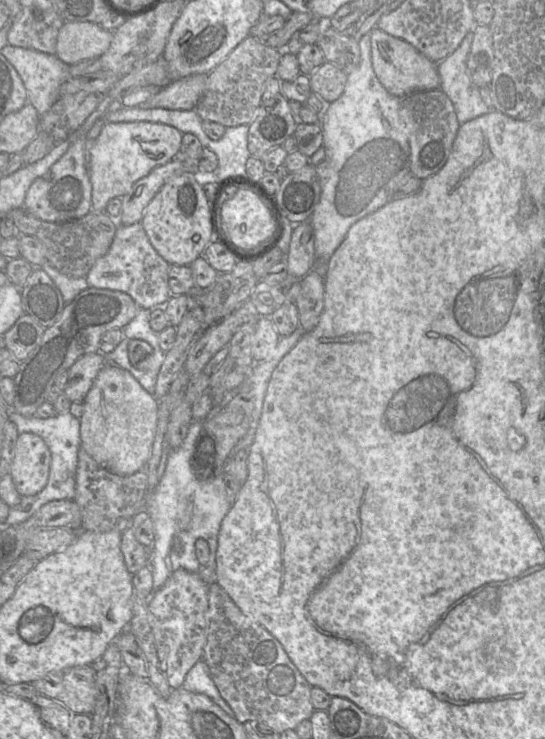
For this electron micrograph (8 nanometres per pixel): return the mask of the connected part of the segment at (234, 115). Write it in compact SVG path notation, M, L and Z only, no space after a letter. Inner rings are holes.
M246 37L208 74L206 87L195 107L201 120L217 122L225 127L250 125L257 116L266 83L276 76L282 50L267 46L261 38Z

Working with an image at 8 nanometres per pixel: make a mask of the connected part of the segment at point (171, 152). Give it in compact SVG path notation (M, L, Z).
M148 121L105 122L90 149L89 178L92 210L105 212L109 200L121 198L133 184L152 169L173 160L181 147L183 133L173 126Z

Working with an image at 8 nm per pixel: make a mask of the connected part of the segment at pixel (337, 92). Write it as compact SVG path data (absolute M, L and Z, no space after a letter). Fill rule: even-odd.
M326 61L309 75L311 90L328 103L332 103L343 94L347 75L336 65Z

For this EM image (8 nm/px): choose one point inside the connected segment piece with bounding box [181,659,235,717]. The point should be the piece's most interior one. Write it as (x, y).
(198, 680)

